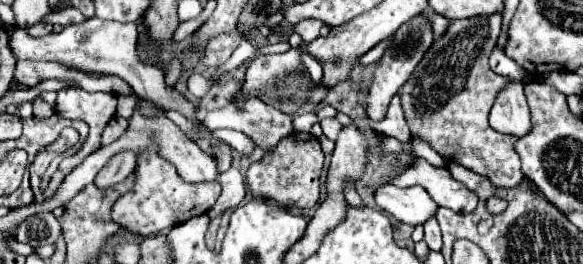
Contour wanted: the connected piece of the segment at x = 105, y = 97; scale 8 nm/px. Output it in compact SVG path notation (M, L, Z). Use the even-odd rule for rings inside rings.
M63 89L63 91L57 93L57 103L55 103L57 115L61 115L61 117L65 117L65 119L81 119L81 121L85 121L85 123L89 125L89 135L87 135L87 141L81 145L81 149L79 149L71 159L63 159L63 161L61 161L59 169L55 171L55 175L53 175L53 179L51 179L51 183L53 183L51 195L59 189L59 185L63 183L63 179L65 179L77 165L83 163L83 159L85 159L89 153L93 153L93 151L97 151L97 149L101 147L101 133L103 133L103 129L107 127L107 123L115 117L115 107L117 107L117 97L115 97L113 93L89 93L89 91L83 91L83 89Z

